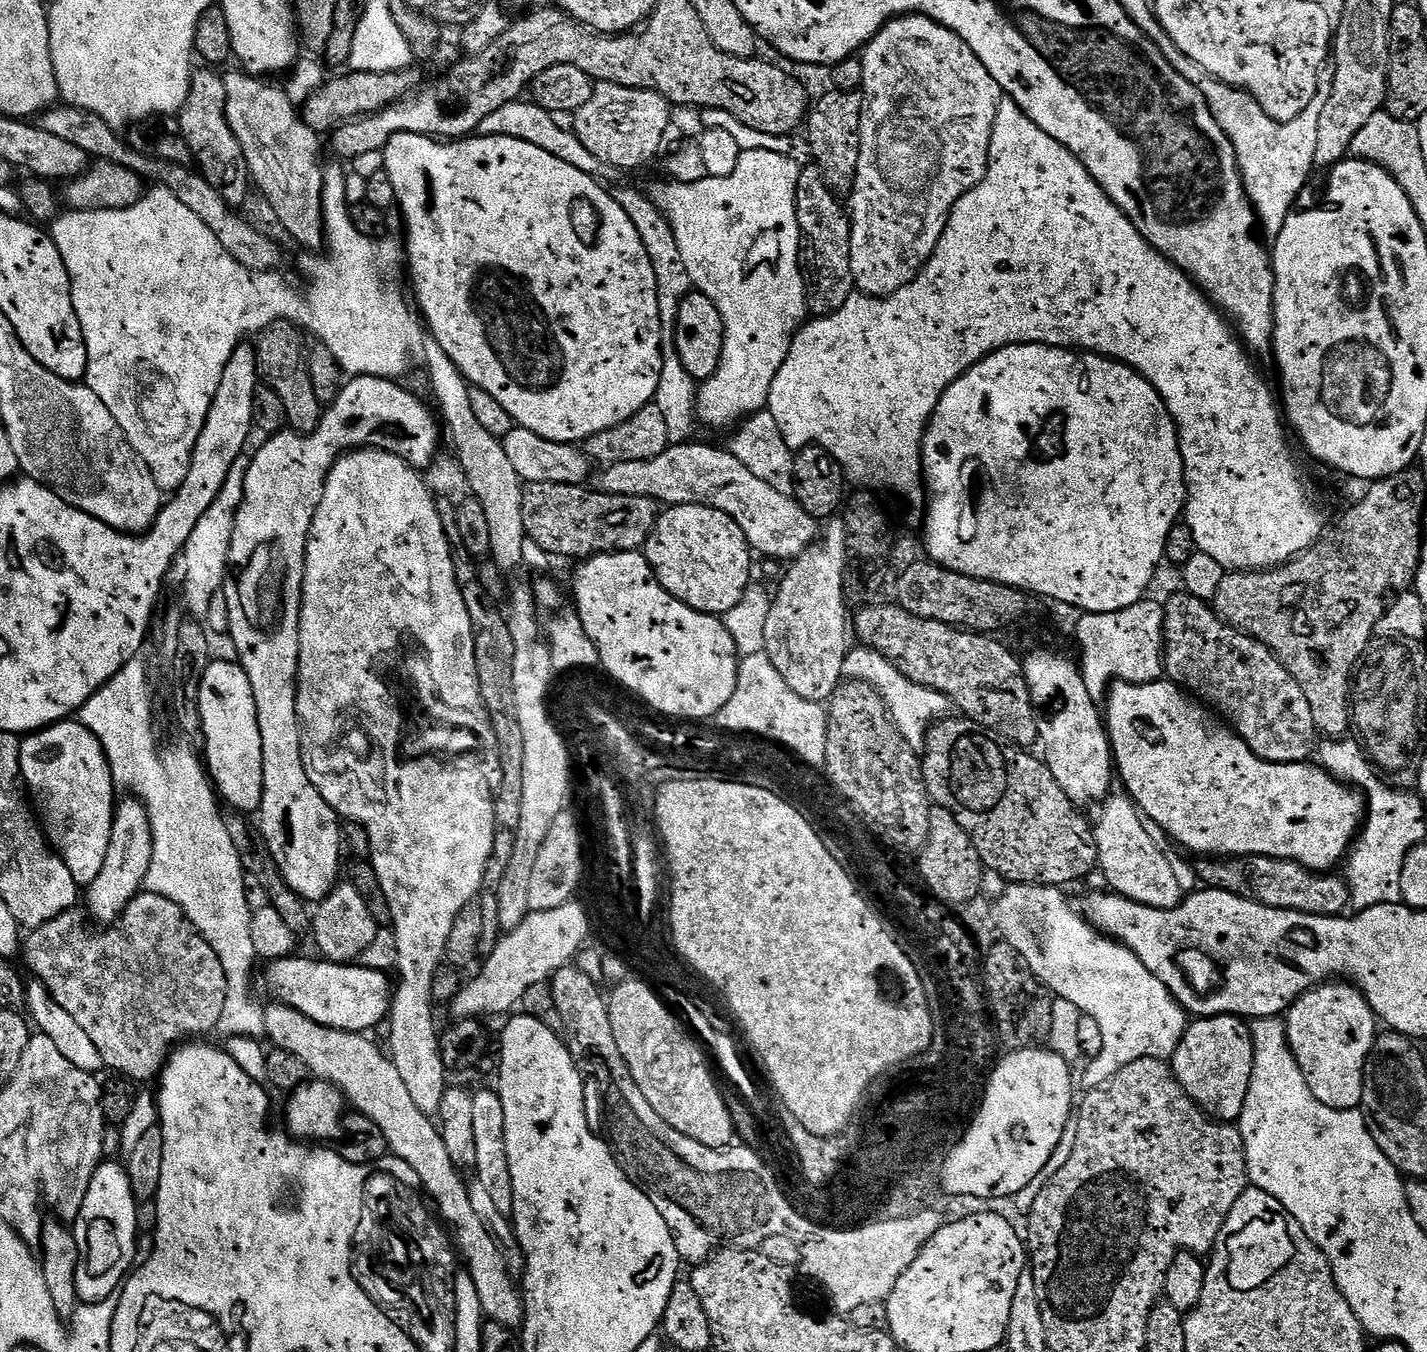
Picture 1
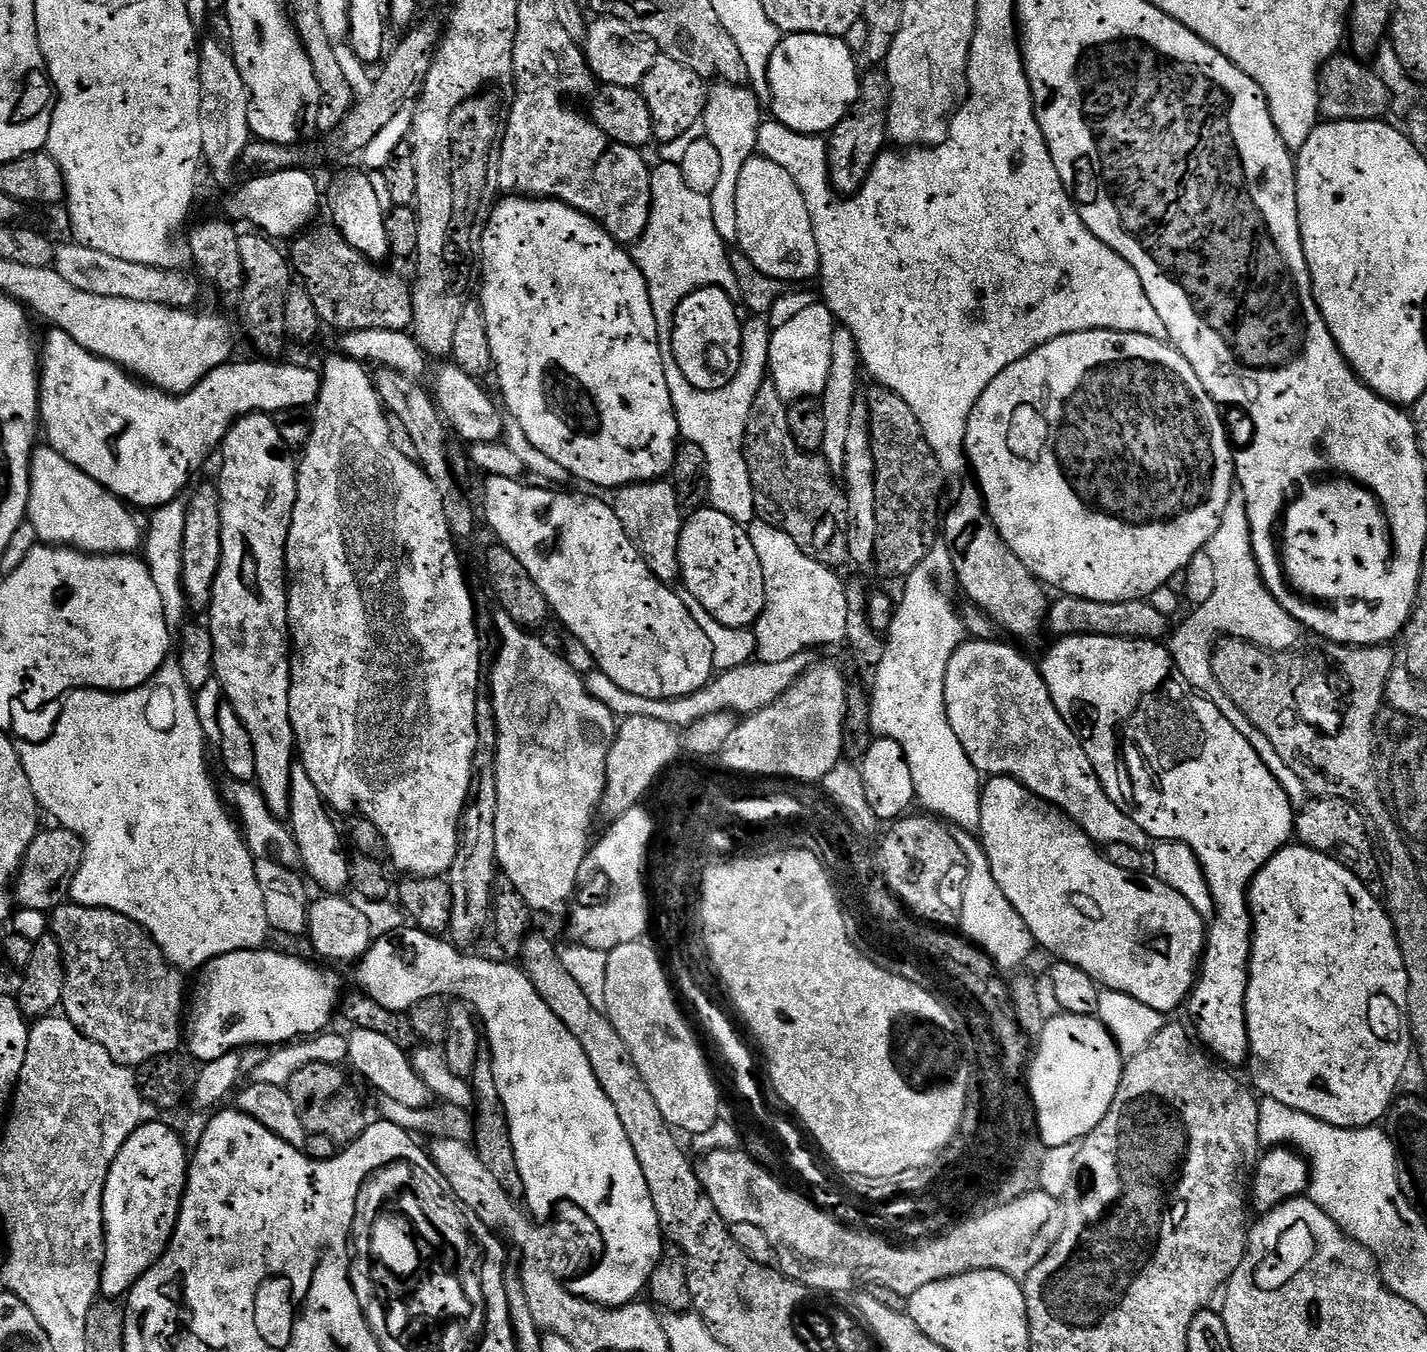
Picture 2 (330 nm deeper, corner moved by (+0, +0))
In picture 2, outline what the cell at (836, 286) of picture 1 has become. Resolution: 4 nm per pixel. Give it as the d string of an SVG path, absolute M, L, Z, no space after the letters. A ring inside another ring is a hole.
M868 70L860 78L860 97L853 102L850 110L834 126L828 142L828 177L832 179L832 191L847 198L856 195L866 182L870 170L876 164L880 153L889 143L888 135L888 95L892 92L888 85L888 74L884 70Z

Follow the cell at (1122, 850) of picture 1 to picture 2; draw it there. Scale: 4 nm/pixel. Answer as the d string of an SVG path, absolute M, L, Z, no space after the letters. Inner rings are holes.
M965 639L960 648L954 650L950 666L946 666L946 718L950 718L950 730L958 734L966 758L970 758L972 765L985 777L1009 776L1041 800L1056 805L1097 845L1121 844L1147 849L1150 838L1142 826L1122 814L1106 794L1079 738L1066 726L1062 714L1058 714L1039 667L1035 663L1032 665L1018 649L999 644L998 640Z

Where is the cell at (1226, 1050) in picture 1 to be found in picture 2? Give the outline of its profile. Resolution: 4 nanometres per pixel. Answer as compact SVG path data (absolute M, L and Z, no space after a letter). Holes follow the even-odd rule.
M1065 636L1057 639L1055 643L1056 645L1045 654L1044 664L1039 665L1040 673L1044 675L1048 693L1058 714L1062 714L1066 726L1070 726L1079 738L1080 745L1086 750L1086 758L1090 758L1106 794L1114 802L1114 806L1122 810L1122 814L1126 814L1131 820L1138 822L1138 826L1142 826L1142 830L1149 838L1156 842L1179 842L1195 854L1196 861L1204 870L1204 877L1210 886L1210 894L1212 901L1216 904L1216 910L1214 919L1206 932L1204 955L1200 961L1196 982L1192 985L1191 993L1186 1001L1186 1009L1188 1008L1189 1014L1192 1015L1191 1027L1194 1032L1194 1027L1196 1027L1195 1035L1199 1043L1221 1065L1236 1070L1239 1064L1240 1067L1247 1065L1249 1058L1246 990L1248 989L1248 963L1252 957L1252 911L1248 905L1248 889L1254 877L1264 869L1266 862L1270 862L1270 858L1274 858L1274 854L1293 839L1294 805L1292 799L1286 794L1278 778L1270 774L1270 770L1264 765L1262 758L1254 750L1254 746L1250 746L1244 733L1239 732L1230 722L1226 722L1226 717L1218 711L1218 706L1214 706L1214 702L1210 702L1206 697L1185 687L1182 674L1176 669L1176 663L1163 643L1154 640L1127 640L1105 636Z

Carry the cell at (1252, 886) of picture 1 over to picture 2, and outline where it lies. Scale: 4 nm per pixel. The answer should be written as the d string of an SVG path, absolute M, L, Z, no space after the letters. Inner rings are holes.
M1316 798L1311 802L1305 803L1295 817L1295 839L1305 848L1313 848L1327 856L1333 856L1339 864L1346 866L1346 870L1350 870L1362 883L1367 884L1370 891L1383 893L1384 883L1380 880L1376 850L1370 839L1370 825L1362 813L1345 800Z

